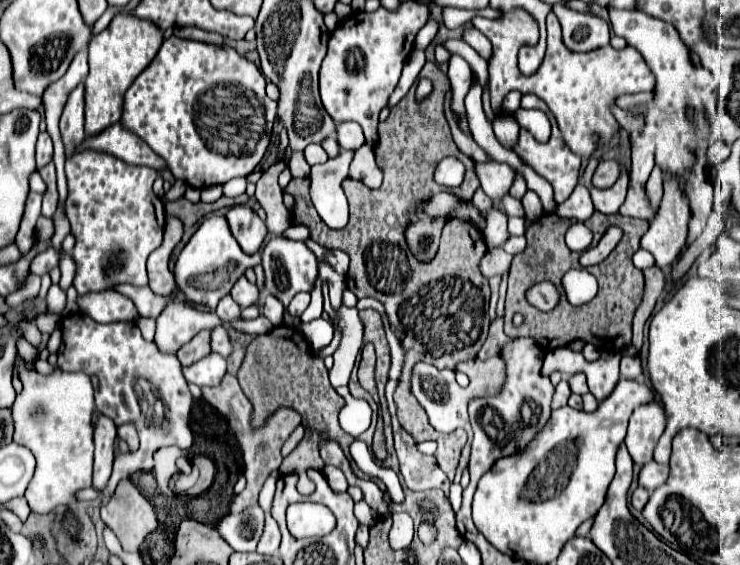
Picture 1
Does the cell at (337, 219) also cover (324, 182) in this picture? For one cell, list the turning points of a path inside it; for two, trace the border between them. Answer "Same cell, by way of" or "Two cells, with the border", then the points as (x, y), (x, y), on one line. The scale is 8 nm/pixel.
Same cell, by way of (330, 201)

